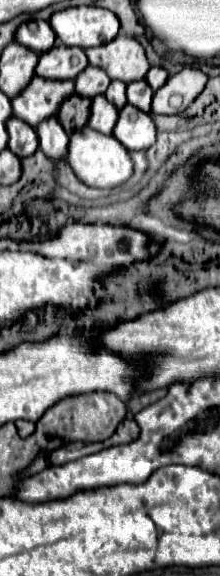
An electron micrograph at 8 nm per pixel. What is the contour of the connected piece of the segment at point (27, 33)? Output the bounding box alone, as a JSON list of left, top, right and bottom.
[17,20,55,54]

